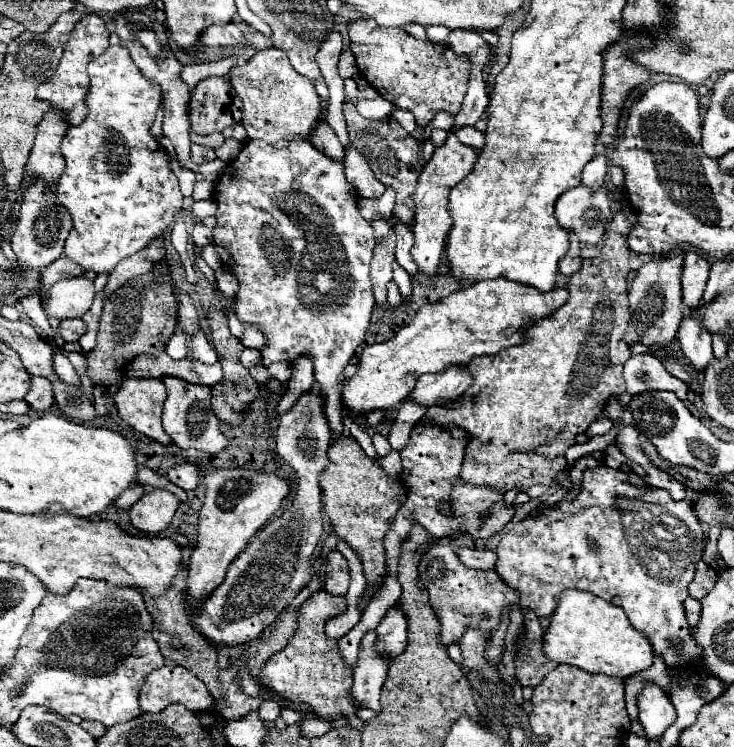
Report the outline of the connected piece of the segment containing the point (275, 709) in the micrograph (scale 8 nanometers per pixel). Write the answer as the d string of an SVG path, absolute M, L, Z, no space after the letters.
M263 701L263 703L259 705L257 713L259 713L259 717L261 717L263 721L275 721L275 719L279 717L279 713L281 713L281 707L279 707L277 701Z

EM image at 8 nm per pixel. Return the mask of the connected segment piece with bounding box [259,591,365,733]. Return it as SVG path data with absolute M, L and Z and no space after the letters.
M317 591L313 593L299 609L297 609L297 629L293 633L293 637L287 641L287 645L273 653L267 663L263 665L261 673L259 673L259 681L275 695L291 701L291 703L305 703L309 707L313 707L313 711L319 717L325 717L329 721L333 721L331 717L341 715L343 719L347 719L347 727L355 729L355 731L363 731L363 721L355 715L355 705L351 701L349 695L349 687L353 685L353 677L351 671L345 671L345 665L341 663L341 653L337 651L337 641L331 641L325 637L325 621L341 615L345 611L347 603L345 599L341 599L341 603L337 603L337 599L333 599L329 593L325 591Z

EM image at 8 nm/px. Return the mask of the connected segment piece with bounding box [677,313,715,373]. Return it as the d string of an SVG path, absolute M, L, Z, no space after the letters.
M687 313L681 321L677 337L691 369L695 373L703 373L705 367L715 359L711 349L711 335L705 335L705 331L701 331L701 327L697 327L697 323L693 323Z

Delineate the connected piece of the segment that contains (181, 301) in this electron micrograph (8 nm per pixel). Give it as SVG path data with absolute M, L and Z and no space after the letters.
M173 289L173 293L177 297L177 327L187 335L195 335L201 327L199 327L199 313L195 309L193 299L177 289Z

